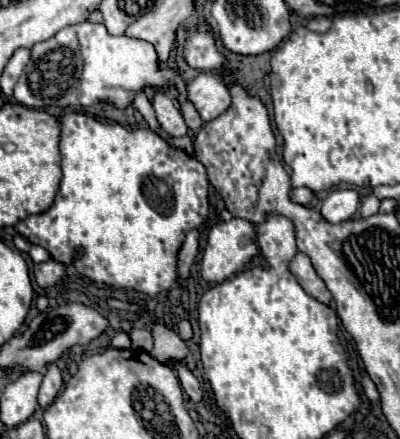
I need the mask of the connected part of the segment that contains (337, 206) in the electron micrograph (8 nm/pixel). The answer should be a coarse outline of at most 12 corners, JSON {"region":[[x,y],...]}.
{"region":[[352,189],[332,191],[322,201],[322,217],[330,223],[350,219],[360,205]]}

